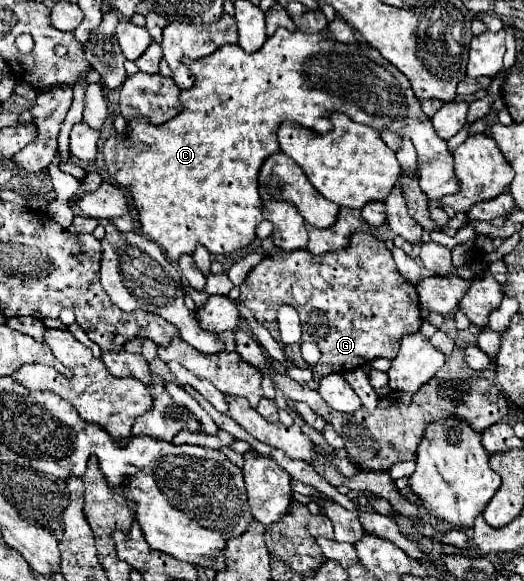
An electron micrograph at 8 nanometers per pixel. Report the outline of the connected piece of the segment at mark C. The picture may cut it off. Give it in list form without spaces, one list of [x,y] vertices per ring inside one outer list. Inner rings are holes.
[[[278,29],[256,53],[246,53],[240,45],[224,45],[204,59],[188,59],[184,65],[188,65],[196,77],[194,87],[180,95],[184,109],[164,125],[152,125],[150,121],[136,117],[136,121],[128,121],[124,133],[110,135],[102,147],[108,175],[114,183],[126,183],[122,189],[130,195],[134,209],[138,211],[142,233],[156,241],[170,261],[178,261],[184,253],[192,255],[198,245],[204,245],[212,255],[222,255],[242,249],[256,239],[256,227],[264,221],[262,199],[258,199],[256,193],[258,171],[262,161],[280,149],[276,131],[284,121],[292,121],[316,133],[326,133],[330,127],[330,113],[340,111],[372,129],[394,129],[396,133],[410,137],[418,151],[420,189],[428,199],[442,199],[459,189],[452,171],[454,163],[448,141],[436,135],[430,117],[422,113],[420,101],[408,79],[368,43],[344,45],[324,39],[320,33],[306,35]]]

